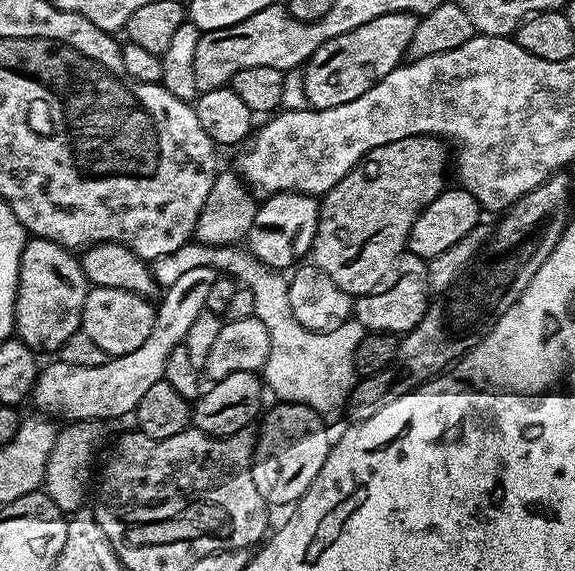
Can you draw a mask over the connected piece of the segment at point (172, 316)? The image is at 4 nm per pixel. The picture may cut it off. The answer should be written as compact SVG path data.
M199 266L180 275L166 287L161 292L161 305L156 305L153 314L151 334L147 334L147 342L143 342L139 350L131 350L131 354L126 356L112 357L102 365L73 366L60 362L49 364L46 368L44 365L33 385L31 404L45 412L62 412L69 416L65 418L73 422L113 422L127 411L136 411L143 394L147 394L147 390L151 390L151 386L164 377L171 350L185 343L187 330L191 330L195 318L206 311L207 294L211 290L211 282L215 282L218 275L215 268Z

